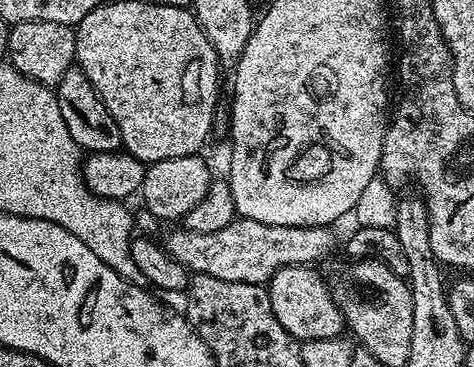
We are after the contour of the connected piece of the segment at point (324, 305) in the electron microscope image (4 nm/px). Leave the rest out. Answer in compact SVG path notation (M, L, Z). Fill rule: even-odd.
M285 265L268 283L270 290L270 310L280 319L280 327L288 331L295 339L301 343L308 339L332 339L341 337L344 333L344 322L342 312L337 303L334 302L334 295L329 284L322 282L322 277L317 273L317 268L309 265Z

